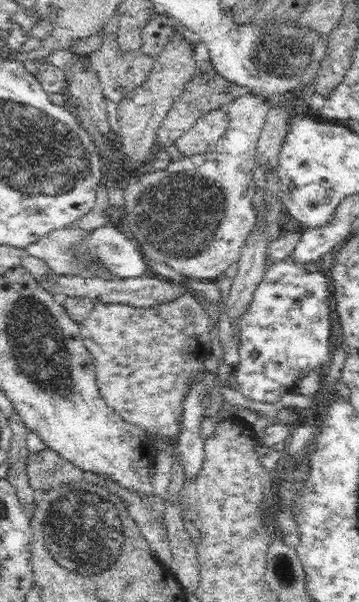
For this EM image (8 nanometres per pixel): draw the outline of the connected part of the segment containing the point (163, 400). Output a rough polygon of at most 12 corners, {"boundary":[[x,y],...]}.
{"boundary":[[189,291],[94,303],[80,335],[107,406],[177,439],[211,355]]}

